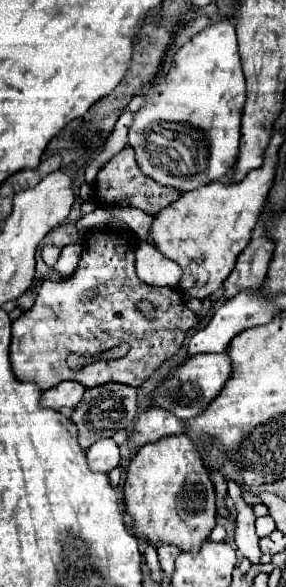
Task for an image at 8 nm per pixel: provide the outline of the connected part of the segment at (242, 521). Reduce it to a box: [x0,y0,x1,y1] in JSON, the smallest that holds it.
[227,478,261,564]

